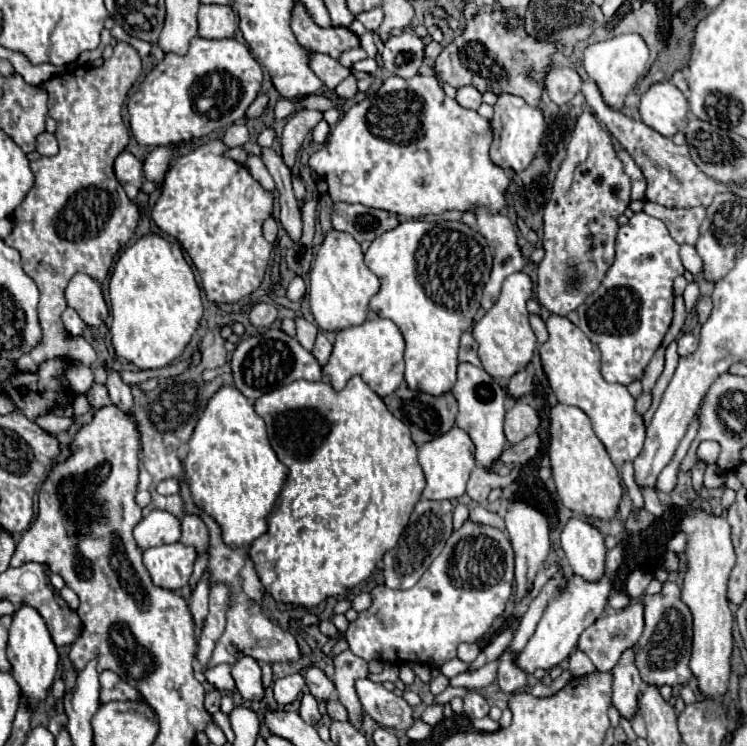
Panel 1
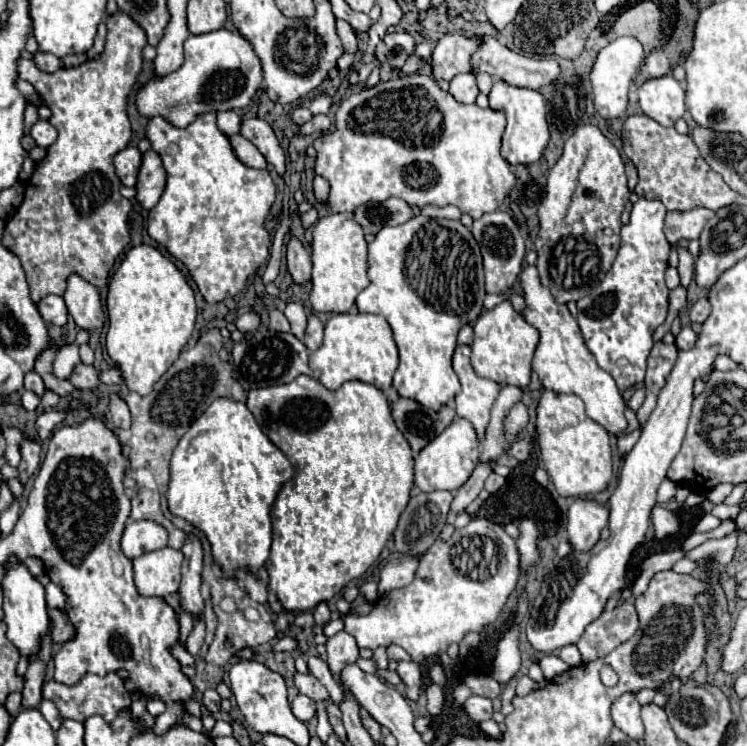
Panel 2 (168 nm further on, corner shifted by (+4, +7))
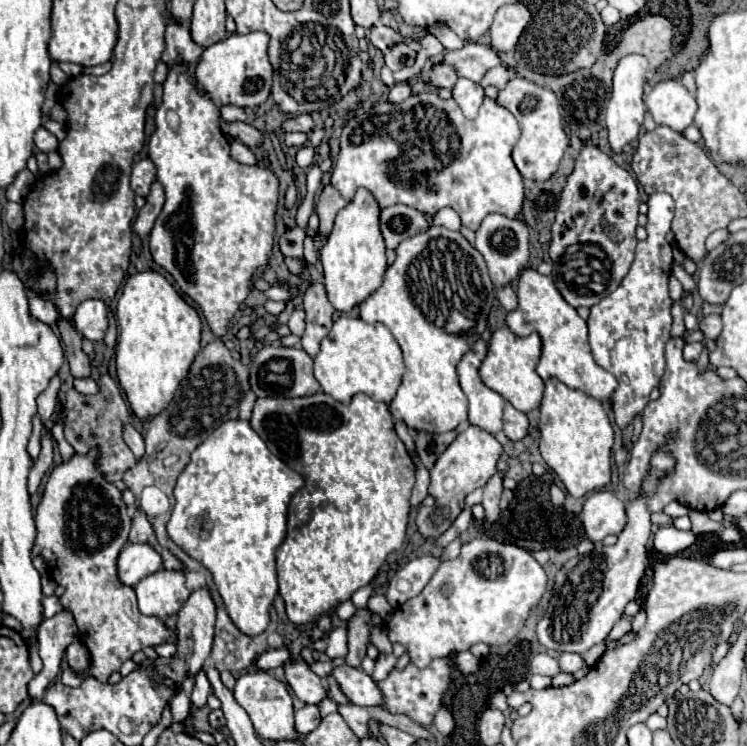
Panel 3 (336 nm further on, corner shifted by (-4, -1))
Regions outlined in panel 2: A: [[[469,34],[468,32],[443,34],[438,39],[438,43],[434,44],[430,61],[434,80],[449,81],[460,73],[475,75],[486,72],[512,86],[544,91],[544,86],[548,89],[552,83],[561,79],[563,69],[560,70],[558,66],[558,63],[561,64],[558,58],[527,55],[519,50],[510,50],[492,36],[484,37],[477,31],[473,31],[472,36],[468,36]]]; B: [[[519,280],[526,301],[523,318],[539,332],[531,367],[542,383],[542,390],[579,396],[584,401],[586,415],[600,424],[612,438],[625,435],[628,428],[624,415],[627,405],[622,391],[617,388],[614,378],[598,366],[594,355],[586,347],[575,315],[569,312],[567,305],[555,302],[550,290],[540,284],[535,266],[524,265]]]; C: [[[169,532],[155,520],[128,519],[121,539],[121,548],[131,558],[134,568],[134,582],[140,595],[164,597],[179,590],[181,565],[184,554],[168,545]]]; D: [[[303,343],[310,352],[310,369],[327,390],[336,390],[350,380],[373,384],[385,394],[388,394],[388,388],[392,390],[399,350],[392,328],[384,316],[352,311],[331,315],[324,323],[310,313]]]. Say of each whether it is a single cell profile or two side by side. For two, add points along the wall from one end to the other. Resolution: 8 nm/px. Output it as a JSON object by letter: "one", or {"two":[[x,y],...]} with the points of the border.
{"A":{"two":[[484,37],[483,42],[471,56],[470,63],[473,72]]},"B":"one","C":{"two":[[167,545],[144,551],[133,561]]},"D":{"two":[[324,323],[322,342],[315,350],[310,352]]}}

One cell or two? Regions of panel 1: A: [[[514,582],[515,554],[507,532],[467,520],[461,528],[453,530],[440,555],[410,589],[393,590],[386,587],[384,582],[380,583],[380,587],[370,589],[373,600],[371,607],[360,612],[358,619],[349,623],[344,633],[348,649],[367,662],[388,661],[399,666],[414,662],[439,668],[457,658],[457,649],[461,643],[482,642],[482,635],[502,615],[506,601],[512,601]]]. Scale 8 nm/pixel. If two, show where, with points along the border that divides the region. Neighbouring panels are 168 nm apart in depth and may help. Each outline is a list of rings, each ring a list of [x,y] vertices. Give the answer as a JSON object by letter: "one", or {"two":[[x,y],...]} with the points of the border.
{"A":"one"}

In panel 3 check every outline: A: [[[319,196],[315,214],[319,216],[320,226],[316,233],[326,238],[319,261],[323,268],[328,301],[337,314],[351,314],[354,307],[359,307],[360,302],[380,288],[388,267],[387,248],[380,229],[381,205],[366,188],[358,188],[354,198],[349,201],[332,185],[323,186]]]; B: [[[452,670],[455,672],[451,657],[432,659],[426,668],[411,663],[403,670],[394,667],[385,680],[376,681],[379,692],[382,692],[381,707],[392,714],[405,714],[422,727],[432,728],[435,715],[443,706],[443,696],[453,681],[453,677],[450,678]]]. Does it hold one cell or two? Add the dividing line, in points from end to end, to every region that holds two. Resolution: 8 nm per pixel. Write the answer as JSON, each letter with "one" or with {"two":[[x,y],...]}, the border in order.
{"A":{"two":[[348,203],[337,212],[327,239]]},"B":"one"}

